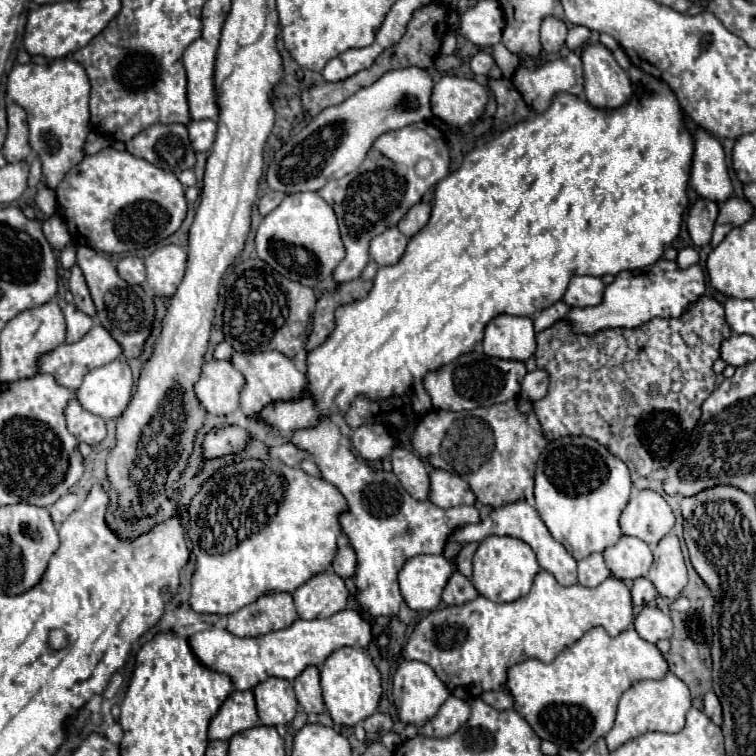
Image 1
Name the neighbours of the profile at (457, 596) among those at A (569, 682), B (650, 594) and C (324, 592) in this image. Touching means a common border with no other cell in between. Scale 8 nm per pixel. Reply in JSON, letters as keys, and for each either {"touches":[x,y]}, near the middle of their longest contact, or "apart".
{"A":"apart","B":"apart","C":"apart"}

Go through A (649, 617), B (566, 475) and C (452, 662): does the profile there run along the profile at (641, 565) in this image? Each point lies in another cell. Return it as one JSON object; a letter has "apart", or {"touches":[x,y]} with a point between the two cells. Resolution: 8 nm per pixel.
{"A":"apart","B":{"touches":[613,544]},"C":{"touches":[620,579]}}

